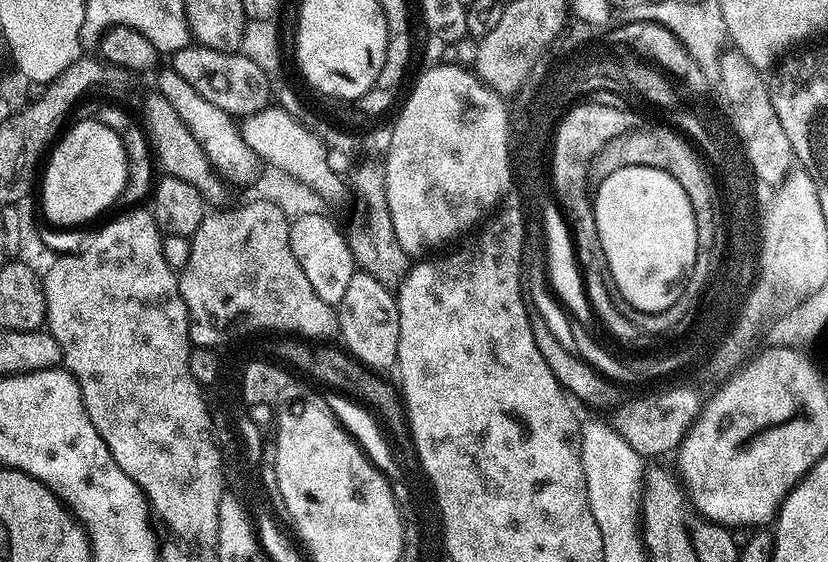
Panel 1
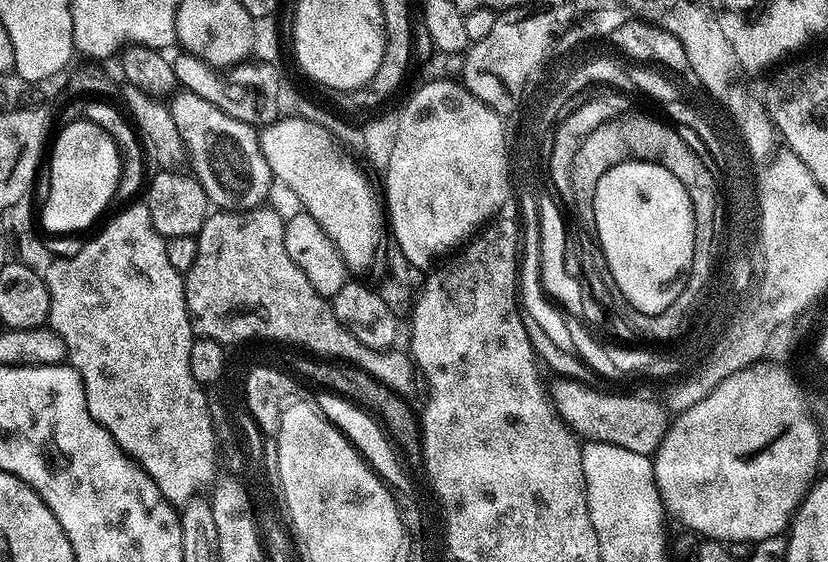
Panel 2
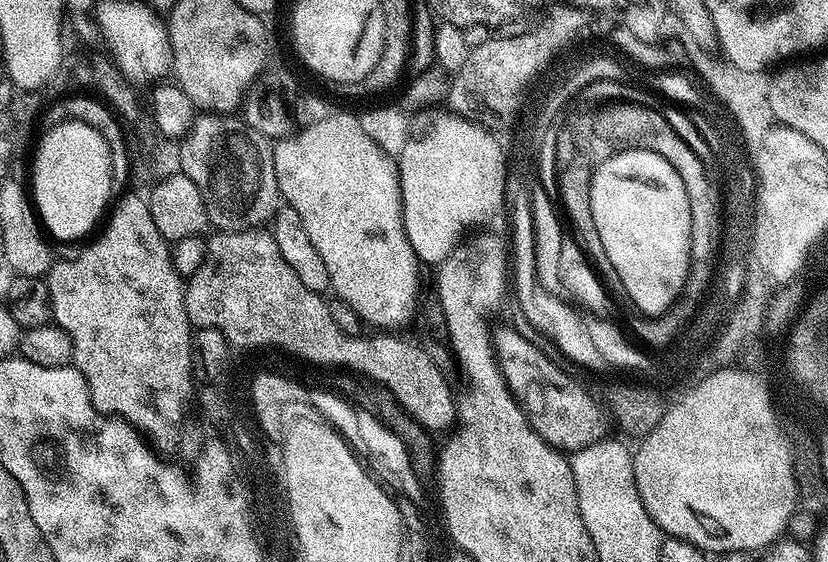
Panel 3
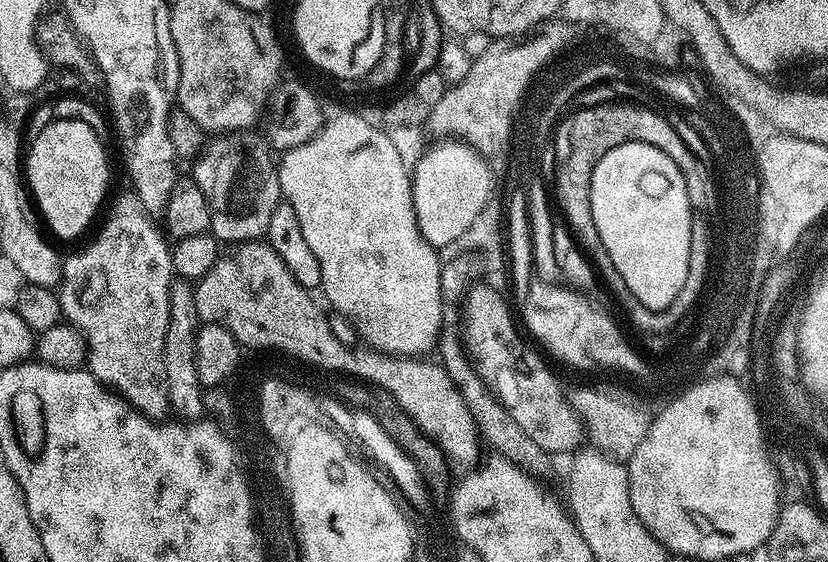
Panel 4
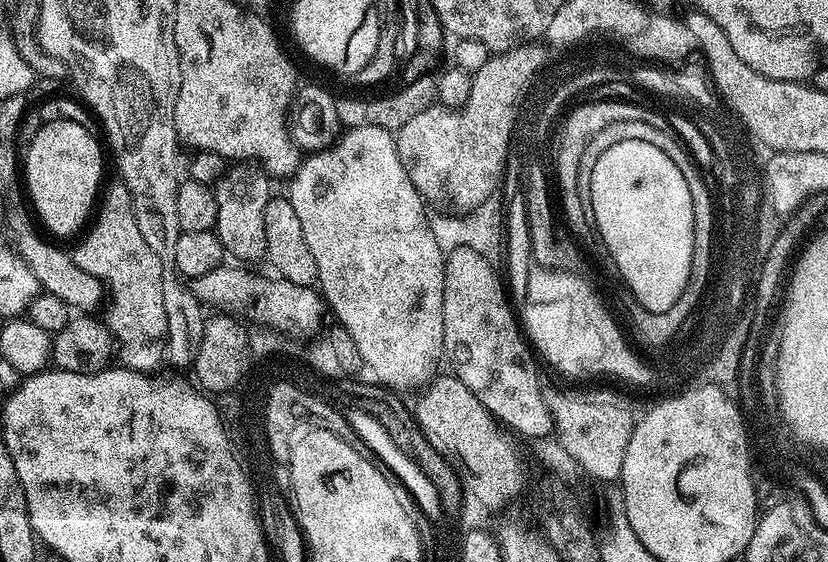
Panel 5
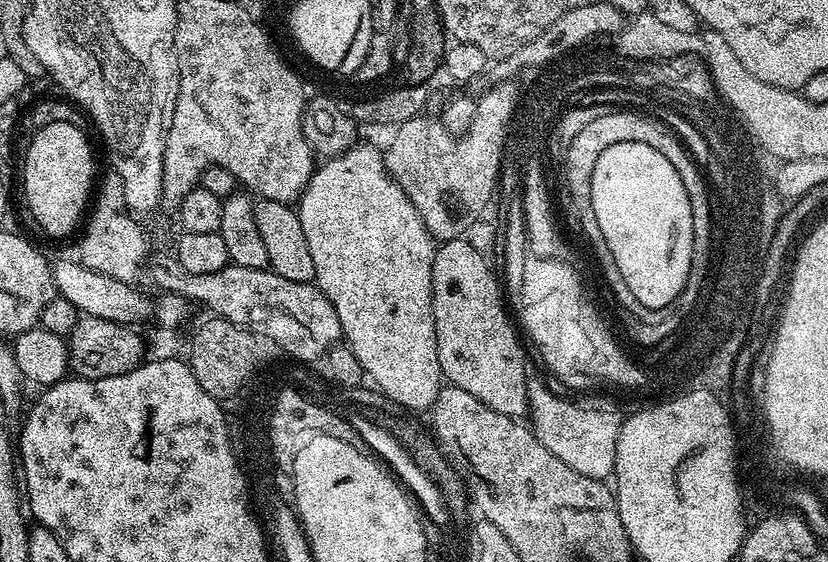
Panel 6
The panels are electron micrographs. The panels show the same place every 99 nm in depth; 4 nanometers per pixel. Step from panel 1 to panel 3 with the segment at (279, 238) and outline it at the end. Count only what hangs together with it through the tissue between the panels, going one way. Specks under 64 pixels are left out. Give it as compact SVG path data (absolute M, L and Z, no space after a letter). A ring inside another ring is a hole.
M253 227L248 229L242 229L241 232L222 232L217 231L214 236L208 236L206 240L206 258L202 262L202 266L198 266L198 270L193 276L187 277L186 287L184 290L184 309L188 315L189 322L192 325L196 320L202 320L202 306L220 306L220 308L226 308L226 320L232 320L232 337L234 340L233 345L242 346L241 349L254 349L257 344L262 342L275 342L280 348L285 347L287 349L293 349L296 346L309 346L309 349L315 356L315 363L318 365L325 364L328 368L349 368L352 372L358 372L361 377L373 380L378 384L381 384L386 390L390 390L390 394L394 394L394 398L398 398L398 402L404 407L405 410L415 420L422 425L423 428L431 430L433 433L439 434L440 431L451 429L453 424L456 422L456 401L457 397L452 396L452 388L448 385L446 377L440 373L440 368L419 348L416 344L411 344L408 340L399 340L396 334L376 334L380 336L367 336L367 334L361 334L359 336L351 336L342 331L338 326L338 322L334 322L332 317L332 310L329 301L324 301L325 297L319 292L311 292L306 290L306 286L302 286L302 281L298 279L298 274L294 274L294 270L290 270L290 265L286 262L286 258L282 258L281 252L278 250L278 242L274 242L271 231L267 227Z

